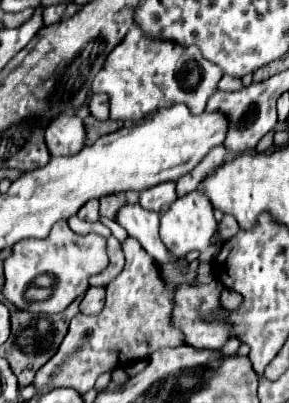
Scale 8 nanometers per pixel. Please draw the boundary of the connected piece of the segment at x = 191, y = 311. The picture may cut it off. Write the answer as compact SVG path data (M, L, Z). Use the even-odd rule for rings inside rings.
M212 281L210 285L178 285L178 289L174 291L174 309L172 309L172 323L174 327L178 327L184 335L184 345L190 345L194 349L220 349L226 341L228 341L228 327L222 321L214 321L214 323L202 323L202 315L206 315L206 311L218 311L220 309L220 301L218 295L222 291L222 285L218 281Z

